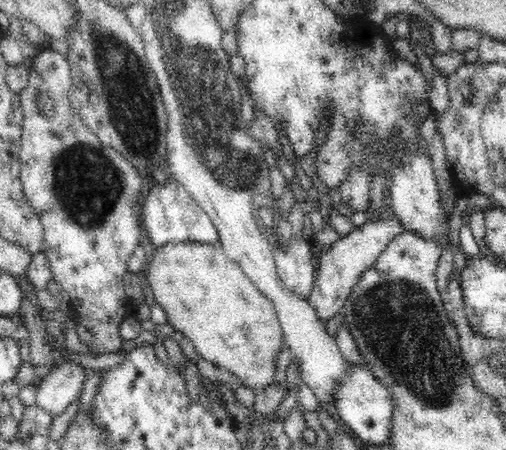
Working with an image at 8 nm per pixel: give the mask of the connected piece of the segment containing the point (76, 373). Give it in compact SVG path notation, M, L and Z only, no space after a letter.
M62 362L46 374L35 393L35 401L48 413L60 416L84 389L90 371L81 363Z

